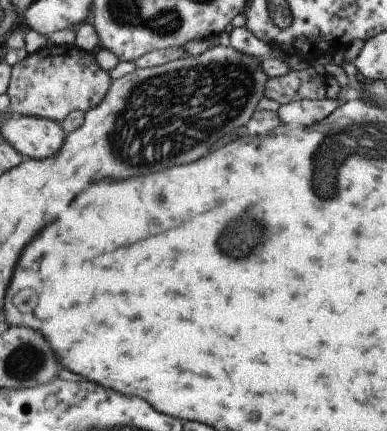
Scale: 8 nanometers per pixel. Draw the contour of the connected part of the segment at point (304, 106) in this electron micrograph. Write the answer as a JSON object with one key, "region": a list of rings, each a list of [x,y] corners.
{"region":[[[341,94],[333,99],[327,97],[320,99],[297,99],[280,105],[276,113],[281,123],[308,127],[323,120],[333,108],[341,106],[343,102],[345,100],[343,100]]]}

